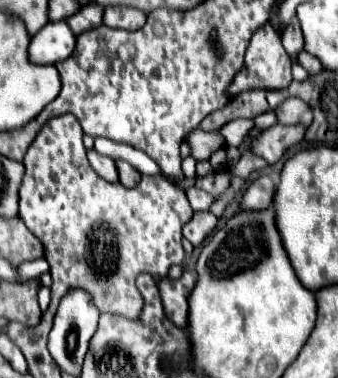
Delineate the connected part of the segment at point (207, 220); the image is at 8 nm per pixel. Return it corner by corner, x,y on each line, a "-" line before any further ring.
199,211
191,217
189,223
183,225
183,237
187,237
193,245
201,245
215,225
217,225
217,217
211,211

